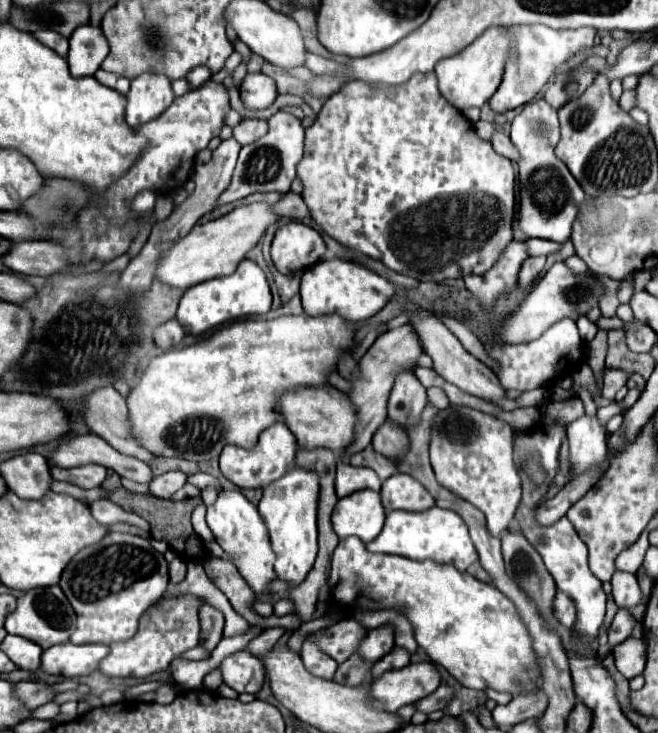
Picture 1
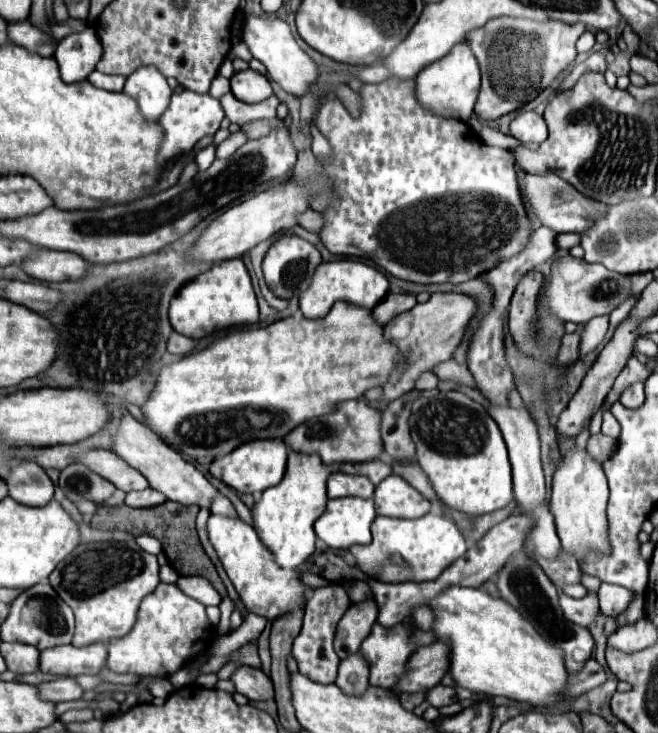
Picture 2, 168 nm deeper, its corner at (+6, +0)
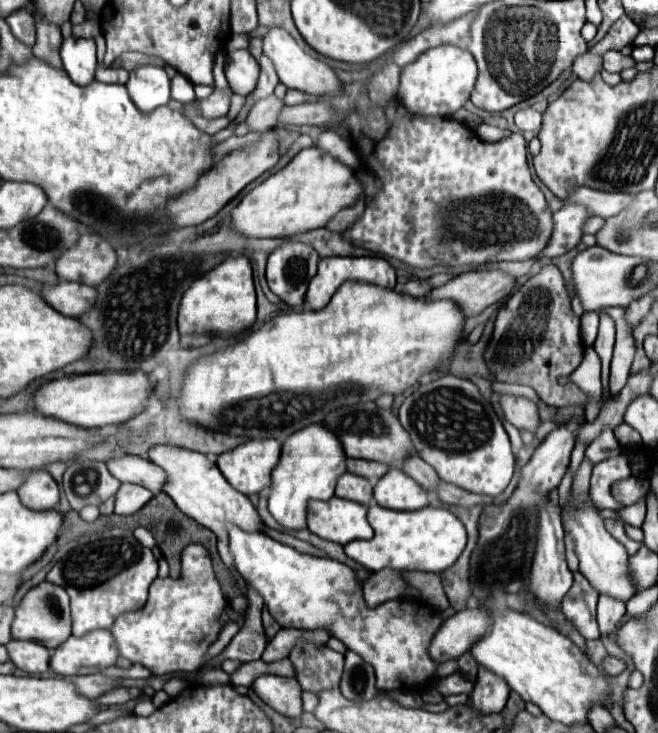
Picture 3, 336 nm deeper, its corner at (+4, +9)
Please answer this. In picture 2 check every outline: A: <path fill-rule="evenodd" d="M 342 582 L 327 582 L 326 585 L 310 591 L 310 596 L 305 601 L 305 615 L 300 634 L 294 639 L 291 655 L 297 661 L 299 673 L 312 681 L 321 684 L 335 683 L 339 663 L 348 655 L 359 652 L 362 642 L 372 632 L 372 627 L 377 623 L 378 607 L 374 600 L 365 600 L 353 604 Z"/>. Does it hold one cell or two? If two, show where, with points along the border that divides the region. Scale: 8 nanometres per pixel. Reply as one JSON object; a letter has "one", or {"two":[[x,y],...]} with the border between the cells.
{"A":{"two":[[353,604],[339,619],[334,632],[333,647],[340,660]]}}

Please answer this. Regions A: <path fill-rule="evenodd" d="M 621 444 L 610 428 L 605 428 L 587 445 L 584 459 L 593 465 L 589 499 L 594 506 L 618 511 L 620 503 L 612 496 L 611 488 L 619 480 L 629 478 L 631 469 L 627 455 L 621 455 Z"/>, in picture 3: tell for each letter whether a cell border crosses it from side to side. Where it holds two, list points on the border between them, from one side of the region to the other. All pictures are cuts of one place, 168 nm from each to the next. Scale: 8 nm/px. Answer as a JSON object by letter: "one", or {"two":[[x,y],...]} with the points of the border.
{"A":{"two":[[620,455],[601,459],[593,465]]}}

